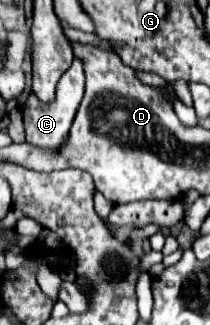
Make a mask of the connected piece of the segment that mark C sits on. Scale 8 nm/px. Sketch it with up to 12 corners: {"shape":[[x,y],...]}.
{"shape":[[80,60],[60,78],[56,98],[34,92],[22,108],[26,142],[58,148],[84,92]]}

